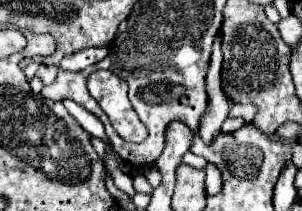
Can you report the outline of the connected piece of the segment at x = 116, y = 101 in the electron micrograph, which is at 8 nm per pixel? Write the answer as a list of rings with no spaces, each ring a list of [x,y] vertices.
[[[97,70],[88,77],[87,88],[99,107],[107,113],[115,131],[132,143],[141,143],[148,136],[148,130],[131,109],[127,97],[127,83],[115,77],[110,70]]]

